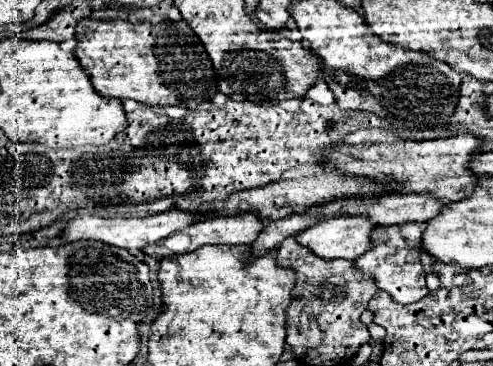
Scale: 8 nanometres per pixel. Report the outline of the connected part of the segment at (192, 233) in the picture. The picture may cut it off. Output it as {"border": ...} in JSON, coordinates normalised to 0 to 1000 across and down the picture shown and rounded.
{"border":[[[479,585],[479,590],[442,590],[442,596],[418,596],[410,607],[398,607],[394,617],[381,617],[377,628],[365,628],[361,639],[345,639],[345,650],[329,650],[329,661],[304,667],[296,672],[288,689],[329,710],[329,705],[345,705],[345,699],[361,699],[361,694],[377,694],[377,689],[394,689],[406,672],[418,667],[511,667],[519,656],[519,645],[531,634],[531,607],[519,596],[519,585]]]}

